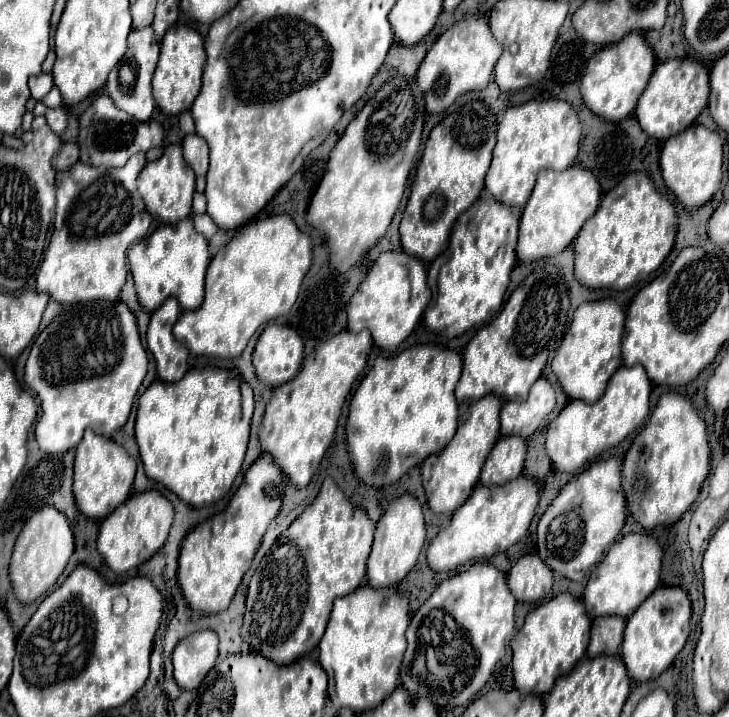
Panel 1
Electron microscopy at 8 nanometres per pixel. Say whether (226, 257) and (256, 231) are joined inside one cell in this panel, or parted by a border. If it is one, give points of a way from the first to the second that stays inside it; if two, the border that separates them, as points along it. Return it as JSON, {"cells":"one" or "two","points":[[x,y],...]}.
{"cells":"one","points":[[243,243]]}

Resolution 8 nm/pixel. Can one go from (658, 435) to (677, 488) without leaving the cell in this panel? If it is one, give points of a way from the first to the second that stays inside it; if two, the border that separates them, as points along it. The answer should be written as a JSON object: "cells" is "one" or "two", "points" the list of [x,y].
{"cells":"one","points":[[677,451]]}

